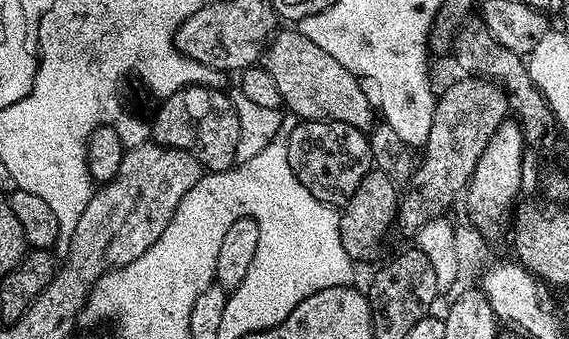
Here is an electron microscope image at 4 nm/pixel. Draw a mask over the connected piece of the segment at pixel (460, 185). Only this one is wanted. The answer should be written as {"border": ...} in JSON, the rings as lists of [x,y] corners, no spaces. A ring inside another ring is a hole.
{"border":[[[477,75],[461,79],[463,81],[448,86],[446,94],[437,98],[428,141],[408,182],[410,190],[401,194],[396,225],[409,235],[416,234],[435,217],[443,216],[447,212],[445,209],[463,196],[492,135],[496,135],[511,112],[508,93],[501,84]]]}

